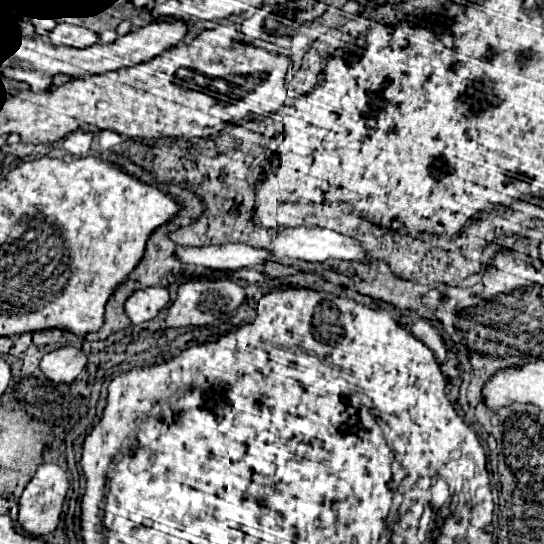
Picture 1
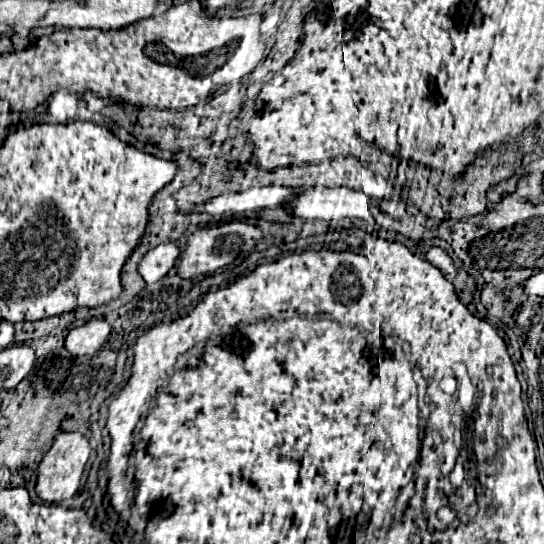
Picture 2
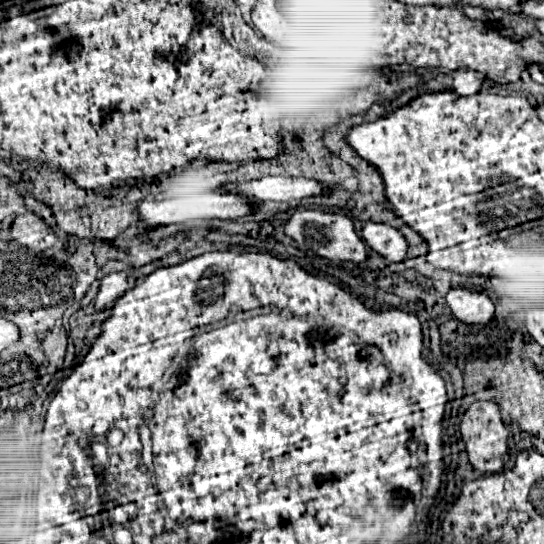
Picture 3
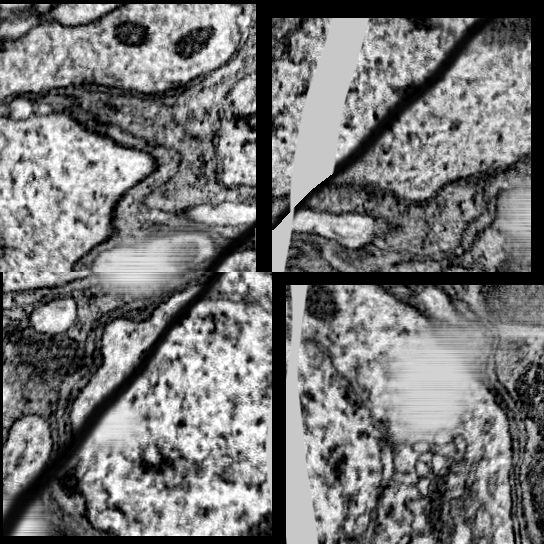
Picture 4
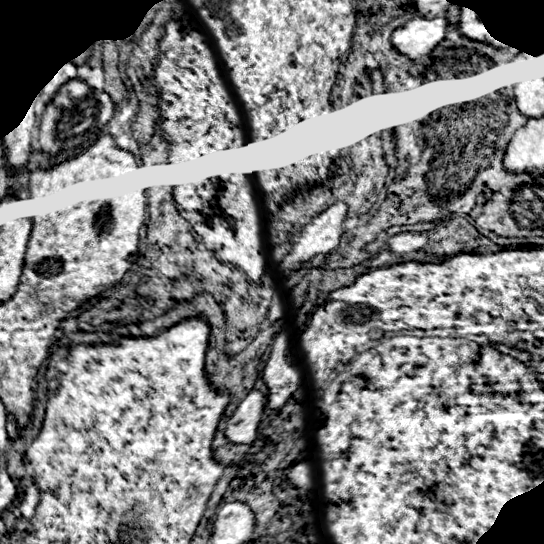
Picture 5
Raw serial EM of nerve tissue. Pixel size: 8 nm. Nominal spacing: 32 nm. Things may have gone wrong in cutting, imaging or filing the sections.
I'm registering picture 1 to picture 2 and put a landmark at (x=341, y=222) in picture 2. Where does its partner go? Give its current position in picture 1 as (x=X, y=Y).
(x=326, y=265)

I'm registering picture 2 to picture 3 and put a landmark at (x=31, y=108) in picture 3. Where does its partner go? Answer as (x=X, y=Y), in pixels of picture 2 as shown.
(x=508, y=77)

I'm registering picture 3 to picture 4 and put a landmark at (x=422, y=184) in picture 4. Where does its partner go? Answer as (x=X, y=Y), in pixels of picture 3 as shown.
(x=82, y=172)

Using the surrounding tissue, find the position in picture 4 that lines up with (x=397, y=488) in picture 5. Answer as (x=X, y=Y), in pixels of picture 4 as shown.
(x=153, y=431)

